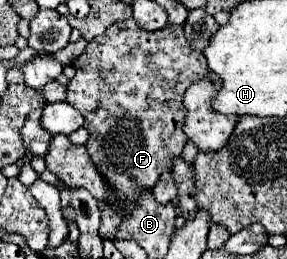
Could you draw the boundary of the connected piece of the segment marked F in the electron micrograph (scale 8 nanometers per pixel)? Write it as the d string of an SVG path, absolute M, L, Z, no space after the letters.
M134 19L116 21L104 35L92 39L84 53L74 61L76 75L68 83L68 103L74 105L82 117L84 127L90 129L86 147L96 169L122 193L128 201L134 201L142 189L152 189L164 171L174 167L174 157L178 157L188 141L184 133L186 107L182 103L184 91L206 77L208 65L206 57L186 43L184 31L178 25L168 25L162 31L144 31Z

